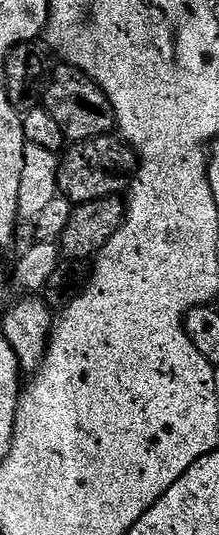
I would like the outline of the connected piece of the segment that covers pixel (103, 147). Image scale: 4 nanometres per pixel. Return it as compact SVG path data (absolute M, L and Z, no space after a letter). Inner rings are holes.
M107 135L91 141L71 144L58 162L58 192L72 206L83 205L92 199L104 199L125 194L138 172L138 155L117 136Z

